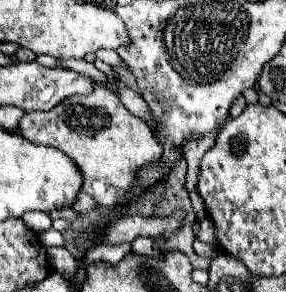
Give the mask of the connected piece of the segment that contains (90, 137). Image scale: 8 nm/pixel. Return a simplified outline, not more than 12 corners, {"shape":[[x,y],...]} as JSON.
{"shape":[[101,84],[21,136],[55,146],[113,208],[161,158],[151,128]]}

